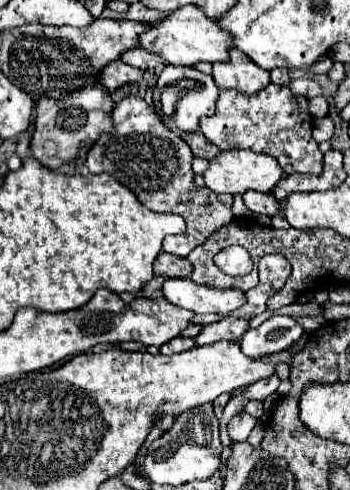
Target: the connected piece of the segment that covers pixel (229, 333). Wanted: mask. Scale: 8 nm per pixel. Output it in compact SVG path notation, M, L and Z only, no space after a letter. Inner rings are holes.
M224 317L212 325L206 325L200 335L196 335L196 345L210 345L210 343L216 343L216 341L222 341L222 339L228 339L228 341L234 341L234 339L240 339L246 329L248 329L248 319L238 319L238 317Z

